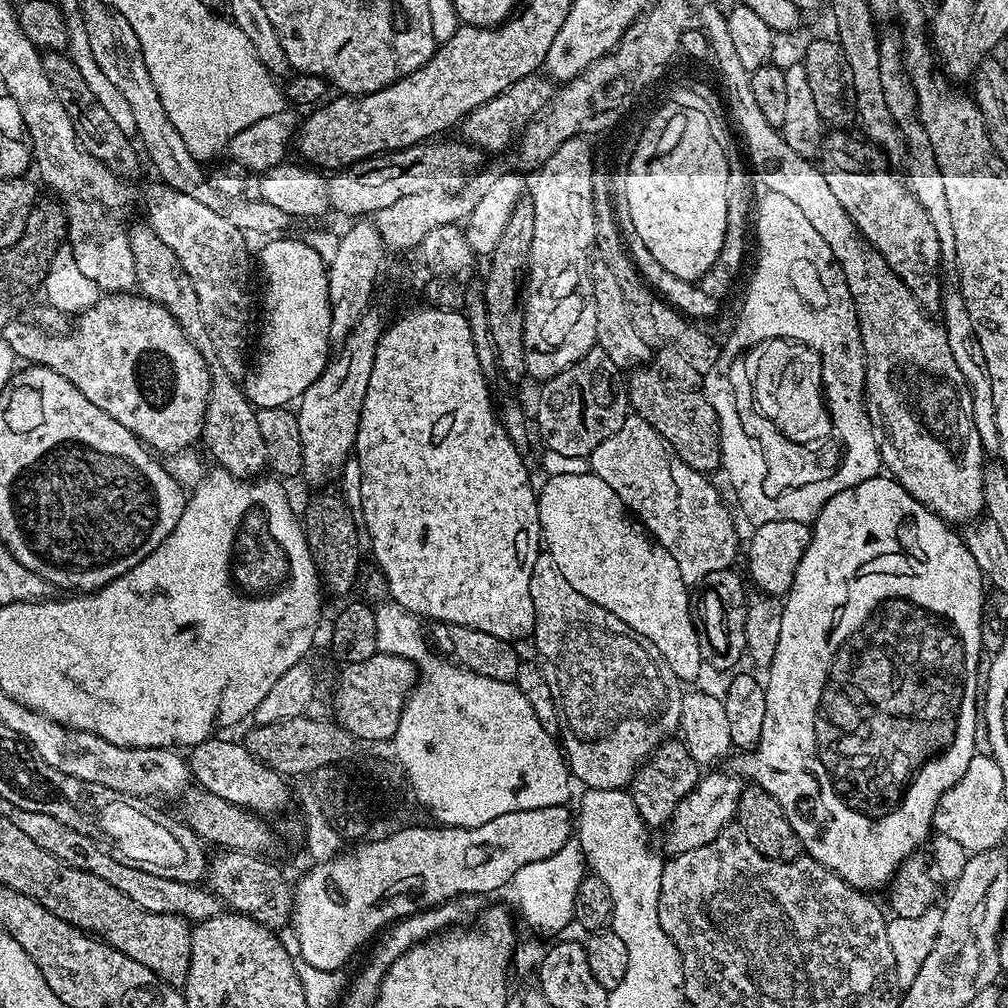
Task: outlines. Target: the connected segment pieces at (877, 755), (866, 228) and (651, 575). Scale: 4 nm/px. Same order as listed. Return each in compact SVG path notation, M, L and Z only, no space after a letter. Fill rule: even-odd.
M877 474L870 477L866 482L858 482L858 486L850 486L846 490L834 494L834 498L830 498L830 502L826 502L826 506L822 506L822 510L816 515L815 521L811 525L811 530L810 546L806 546L806 554L802 554L802 562L798 564L798 570L794 574L792 588L784 600L782 635L778 638L778 651L774 654L774 662L766 669L766 676L768 676L768 680L766 679L766 683L764 684L766 718L762 721L762 738L760 739L760 744L756 747L756 751L759 754L760 766L758 786L771 794L778 802L778 806L782 806L786 818L790 818L790 826L794 826L794 834L798 834L801 849L807 855L811 856L813 860L818 861L822 866L826 866L832 872L837 872L852 888L861 890L873 890L872 888L880 888L882 886L884 888L892 880L893 876L895 876L900 868L900 864L915 853L912 851L924 839L926 839L925 841L929 839L928 831L930 833L933 831L932 819L936 813L938 802L966 774L966 766L970 766L973 756L976 755L976 751L974 750L974 722L978 715L978 684L976 688L976 676L978 677L978 673L980 672L980 662L982 659L980 623L982 622L984 602L986 599L986 593L984 593L984 588L986 589L986 577L984 573L978 570L978 562L974 562L974 554L970 554L970 550L965 546L963 535L955 527L949 526L939 516L934 515L929 508L919 504L897 480L891 479L884 474Z
M844 130L833 131L836 133L827 137L822 152L822 169L835 197L859 228L859 235L886 258L890 270L906 282L920 305L929 313L939 313L946 284L939 276L942 261L934 222L930 222L926 210L912 195L907 183L884 165L885 157L875 147L864 148L863 139L855 140L840 131Z
M591 470L582 474L548 476L544 481L545 484L538 488L540 534L546 554L554 558L554 566L558 566L558 574L562 574L582 598L590 598L590 602L602 606L602 610L610 610L614 618L622 618L622 622L629 624L641 640L653 644L677 680L698 679L705 662L700 653L690 596L688 600L690 588L684 583L678 562L674 562L668 551L648 535L643 524L633 519L622 498L618 498L618 494L614 494L614 490Z

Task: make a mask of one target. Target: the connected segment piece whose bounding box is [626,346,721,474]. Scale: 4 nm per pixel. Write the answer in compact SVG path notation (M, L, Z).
M661 347L643 366L627 377L631 411L641 416L694 470L705 474L721 467L720 423L704 393L702 373L675 348Z

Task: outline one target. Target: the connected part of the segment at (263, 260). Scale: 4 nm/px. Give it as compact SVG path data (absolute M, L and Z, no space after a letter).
M269 239L269 244L260 252L260 260L258 256L258 272L264 275L265 280L264 325L260 328L260 349L254 352L256 372L249 371L242 380L244 397L255 409L282 408L299 401L307 387L323 374L330 359L330 290L326 263L307 239L282 239Z

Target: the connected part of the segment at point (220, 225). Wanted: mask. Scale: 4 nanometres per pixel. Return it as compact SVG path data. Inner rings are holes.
M161 182L148 192L144 204L148 207L147 223L162 238L162 242L182 262L190 282L194 282L194 290L198 293L198 306L202 306L202 318L206 322L208 331L208 344L216 351L216 360L219 367L227 376L240 378L245 375L246 367L244 363L249 363L250 348L248 352L248 279L254 276L254 260L248 257L248 244L246 233L234 226L227 218L222 218L204 203L199 203L197 199L190 198L187 194L182 194L179 190L174 190L170 186Z

